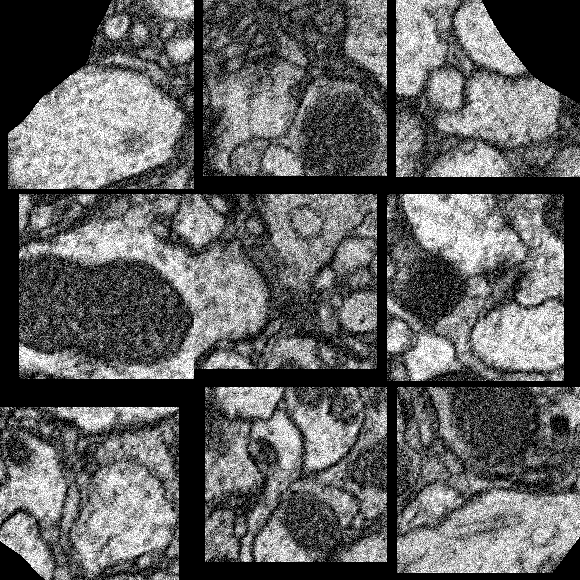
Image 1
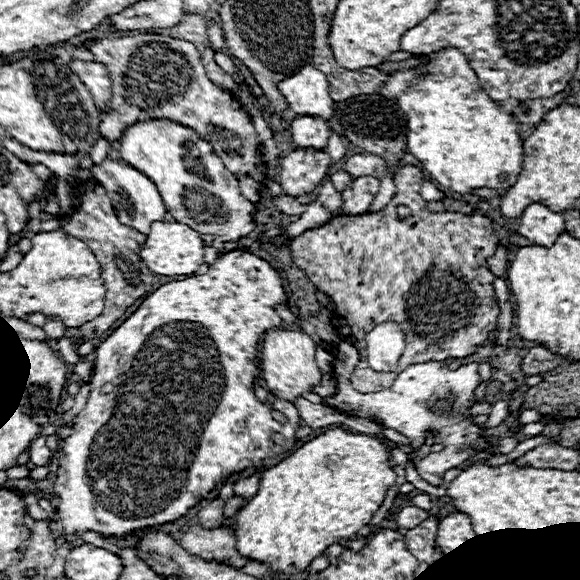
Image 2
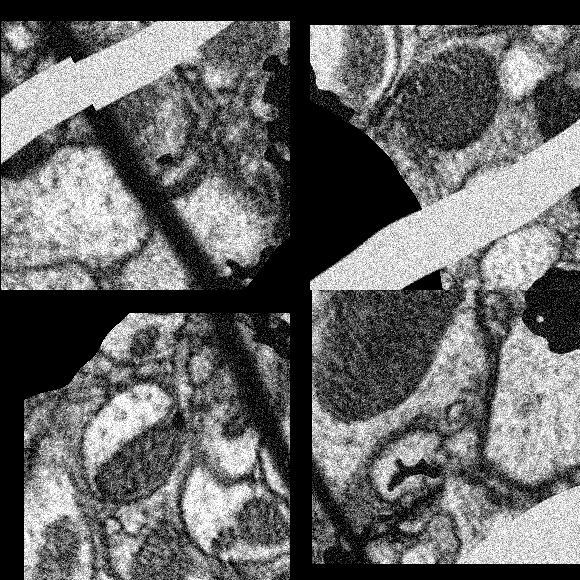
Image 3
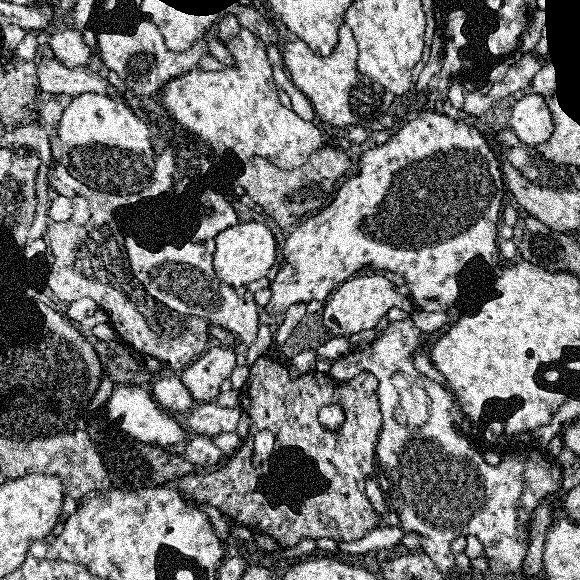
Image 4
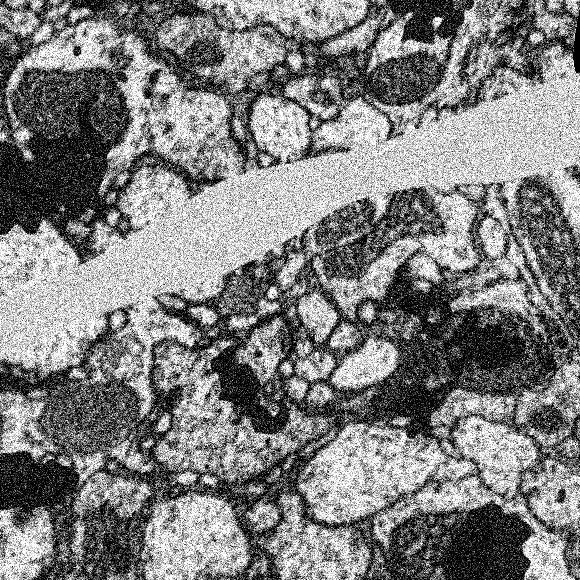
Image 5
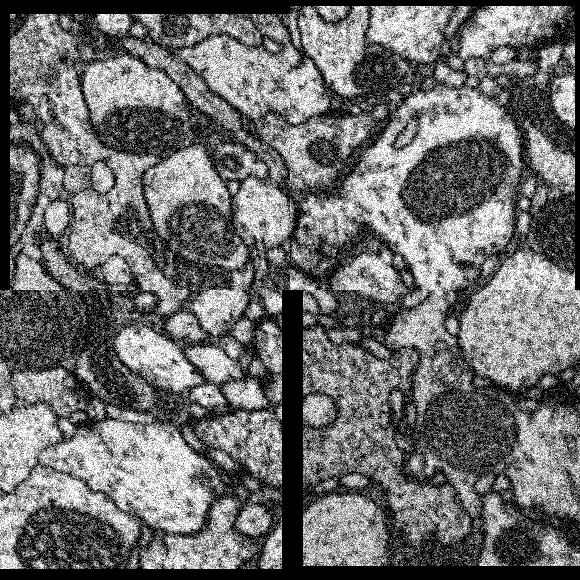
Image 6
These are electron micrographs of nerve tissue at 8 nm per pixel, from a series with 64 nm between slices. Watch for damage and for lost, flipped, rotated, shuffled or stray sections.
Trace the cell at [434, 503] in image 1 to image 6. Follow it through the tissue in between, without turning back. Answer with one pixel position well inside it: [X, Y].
[56, 219]

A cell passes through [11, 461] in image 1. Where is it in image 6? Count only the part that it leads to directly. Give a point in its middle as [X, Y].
[351, 67]

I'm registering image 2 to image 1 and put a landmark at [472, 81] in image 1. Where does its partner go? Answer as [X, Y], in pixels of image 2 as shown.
[563, 208]

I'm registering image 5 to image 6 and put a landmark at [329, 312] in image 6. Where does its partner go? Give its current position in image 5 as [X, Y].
[247, 313]

